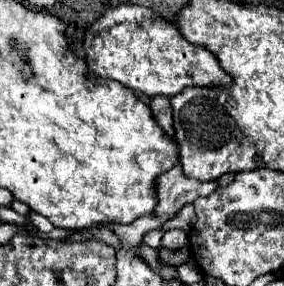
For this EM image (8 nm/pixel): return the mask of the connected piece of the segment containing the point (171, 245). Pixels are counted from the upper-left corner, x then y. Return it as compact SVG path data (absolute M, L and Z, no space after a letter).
M182 229L168 231L168 233L164 233L164 237L162 237L162 247L172 249L172 251L182 249L186 243L188 243L188 235L186 235L186 231L182 231Z

